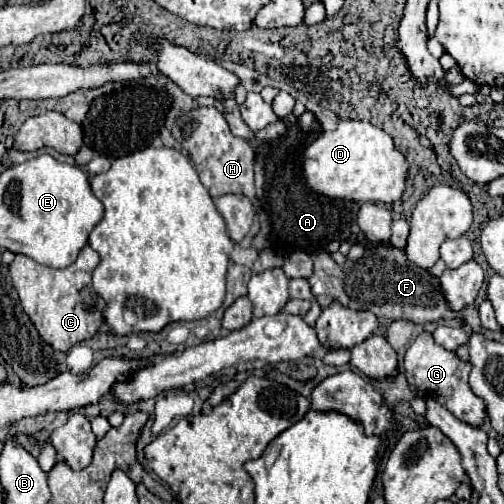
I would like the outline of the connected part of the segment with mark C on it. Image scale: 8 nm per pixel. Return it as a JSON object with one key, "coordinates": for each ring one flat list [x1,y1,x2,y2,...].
{"coordinates":[[86,245,74,265,66,269,52,269,36,263,26,255,16,255,10,263,12,285,20,295,20,303,38,329,40,337,58,351,68,351,72,345,88,341,96,335,100,325,104,323,106,301,92,291,92,271,98,265,98,253]]}

